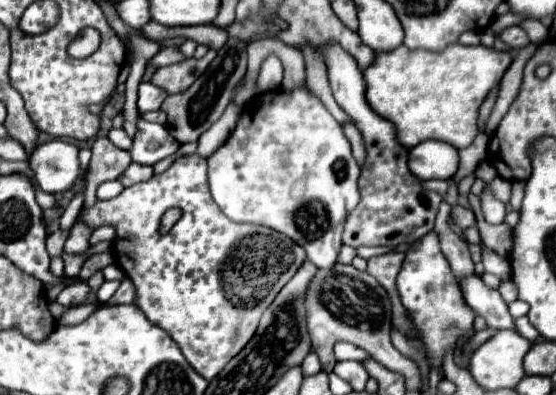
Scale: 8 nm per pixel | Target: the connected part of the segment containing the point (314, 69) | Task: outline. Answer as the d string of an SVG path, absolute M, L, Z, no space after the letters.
M306 47L302 53L304 53L304 59L306 59L306 83L308 83L308 89L324 103L324 107L334 115L336 121L340 121L340 123L350 121L348 115L338 107L338 103L332 97L328 77L326 77L326 65L322 65L320 55L310 47Z

